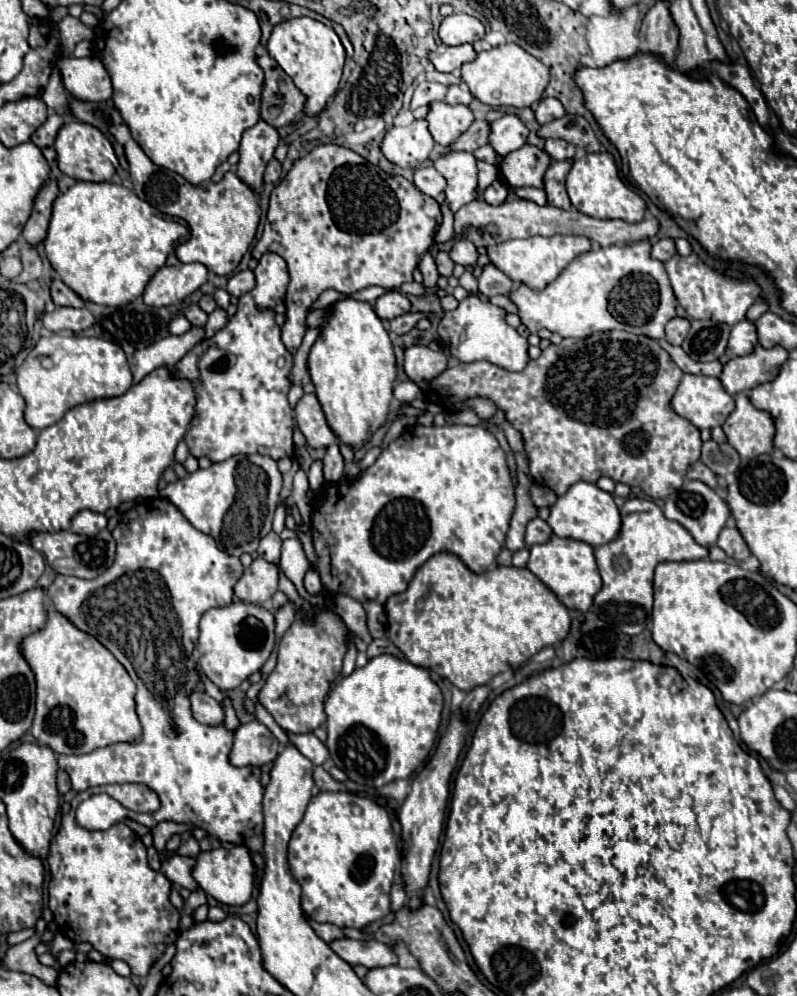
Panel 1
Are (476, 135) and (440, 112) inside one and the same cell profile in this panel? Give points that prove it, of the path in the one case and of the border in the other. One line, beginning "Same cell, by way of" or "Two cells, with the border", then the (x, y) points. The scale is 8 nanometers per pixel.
Two cells, with the border (440, 149), (446, 148), (458, 139), (464, 131), (468, 130), (468, 127), (472, 125), (475, 118)

